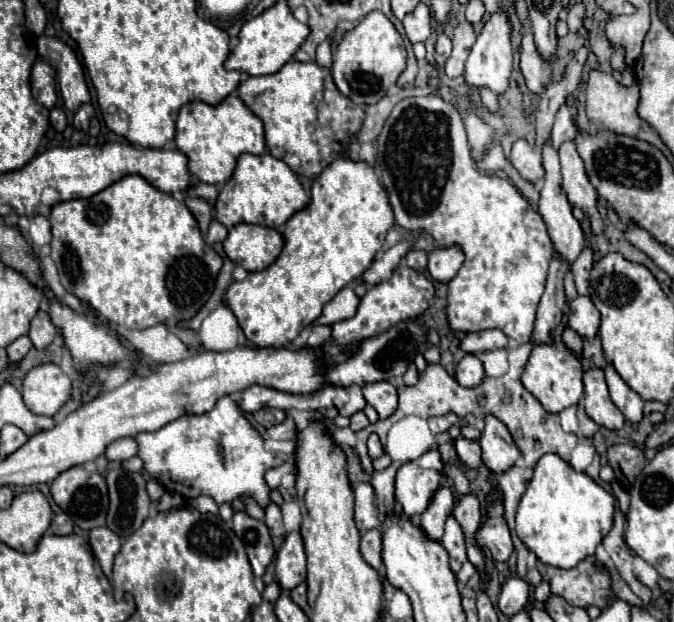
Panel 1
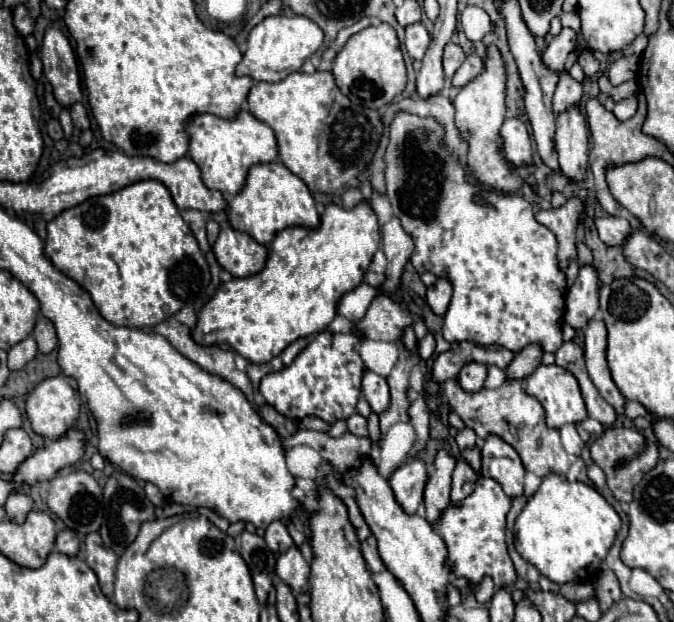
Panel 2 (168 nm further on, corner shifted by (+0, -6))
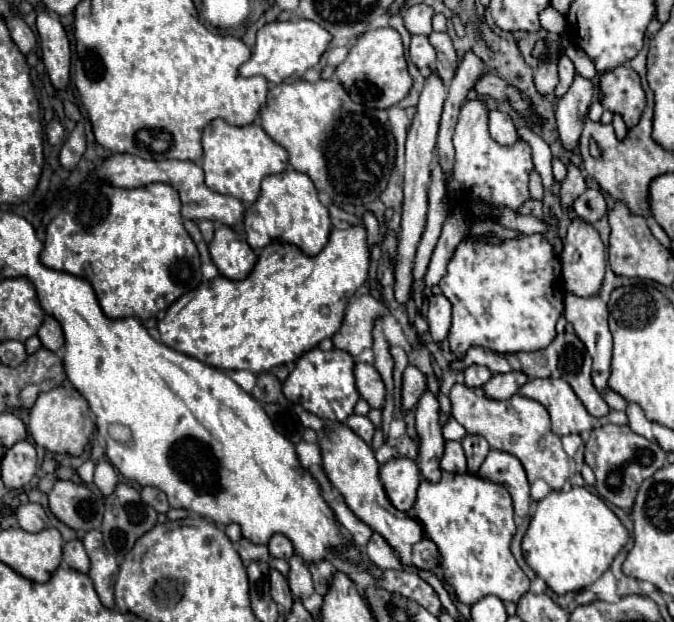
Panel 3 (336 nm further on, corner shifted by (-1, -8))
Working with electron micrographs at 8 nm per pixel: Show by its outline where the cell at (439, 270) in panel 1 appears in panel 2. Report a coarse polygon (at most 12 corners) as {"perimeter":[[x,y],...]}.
{"perimeter":[[439,277],[427,287],[427,303],[433,313],[447,311],[453,285]]}

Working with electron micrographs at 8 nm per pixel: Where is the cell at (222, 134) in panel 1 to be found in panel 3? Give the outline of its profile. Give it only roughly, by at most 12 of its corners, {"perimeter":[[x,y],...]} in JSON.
{"perimeter":[[256,123],[204,129],[206,185],[248,205],[286,149]]}

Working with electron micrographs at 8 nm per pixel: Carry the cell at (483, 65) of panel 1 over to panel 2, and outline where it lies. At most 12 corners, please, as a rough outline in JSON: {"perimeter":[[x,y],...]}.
{"perimeter":[[495,45],[459,89],[455,123],[485,187],[513,193],[535,167],[509,169],[495,139],[507,71]]}

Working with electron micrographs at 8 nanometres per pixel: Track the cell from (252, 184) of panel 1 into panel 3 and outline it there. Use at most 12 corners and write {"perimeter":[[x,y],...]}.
{"perimeter":[[284,171],[262,181],[246,209],[254,251],[292,243],[314,257],[332,223],[312,179]]}

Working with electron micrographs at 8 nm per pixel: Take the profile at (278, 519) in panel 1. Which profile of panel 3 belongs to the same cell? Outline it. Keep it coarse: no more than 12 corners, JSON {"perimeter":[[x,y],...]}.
{"perimeter":[[272,535],[268,549],[272,557],[286,559],[294,555],[290,539]]}

